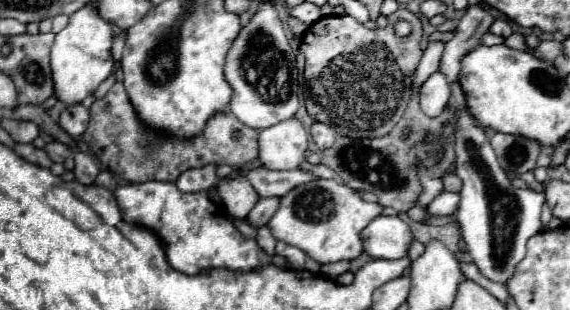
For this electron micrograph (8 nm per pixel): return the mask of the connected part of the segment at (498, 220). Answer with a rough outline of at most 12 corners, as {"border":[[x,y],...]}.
{"border":[[459,83],[455,217],[473,263],[505,285],[543,231],[545,195],[517,189]]}

